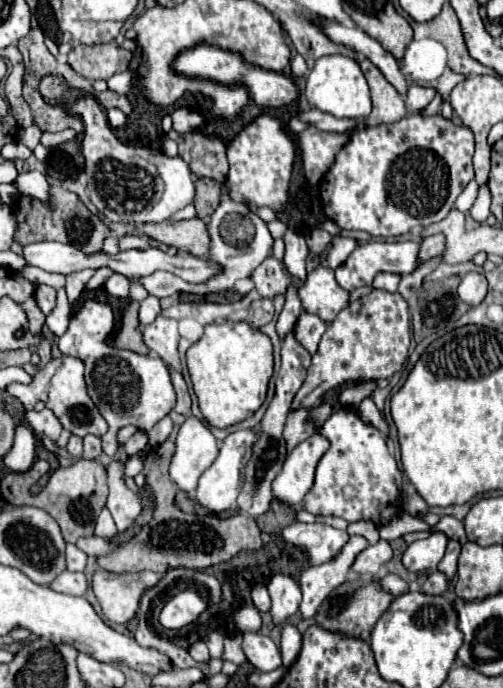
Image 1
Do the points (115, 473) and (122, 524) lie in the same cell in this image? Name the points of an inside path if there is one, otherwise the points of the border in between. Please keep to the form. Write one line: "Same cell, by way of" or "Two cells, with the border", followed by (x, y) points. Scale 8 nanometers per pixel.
Same cell, by way of (122, 521)

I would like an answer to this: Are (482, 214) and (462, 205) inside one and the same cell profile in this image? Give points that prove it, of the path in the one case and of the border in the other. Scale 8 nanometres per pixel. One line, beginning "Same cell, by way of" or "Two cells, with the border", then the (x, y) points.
Two cells, with the border (468, 215), (470, 209), (473, 207), (473, 204), (475, 203), (475, 200), (477, 198), (479, 185)

